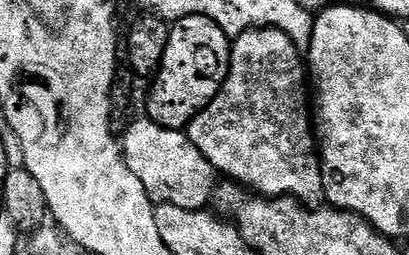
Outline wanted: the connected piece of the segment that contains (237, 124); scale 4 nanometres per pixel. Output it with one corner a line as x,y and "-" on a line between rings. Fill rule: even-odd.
267,26
261,30
247,30
242,32
232,42
232,59
228,65
228,78
224,87
214,96
214,100
201,114
197,114
193,122
186,127
189,140
196,145
198,152
210,160
210,164
225,179
255,192
266,198
295,198
297,202
303,202
309,208
316,208
325,201
324,181
322,180
322,168
320,167
320,151
318,149
318,138
314,133
314,118
310,113
310,78
306,73
306,58
301,47
294,44
294,40
286,32
275,30

